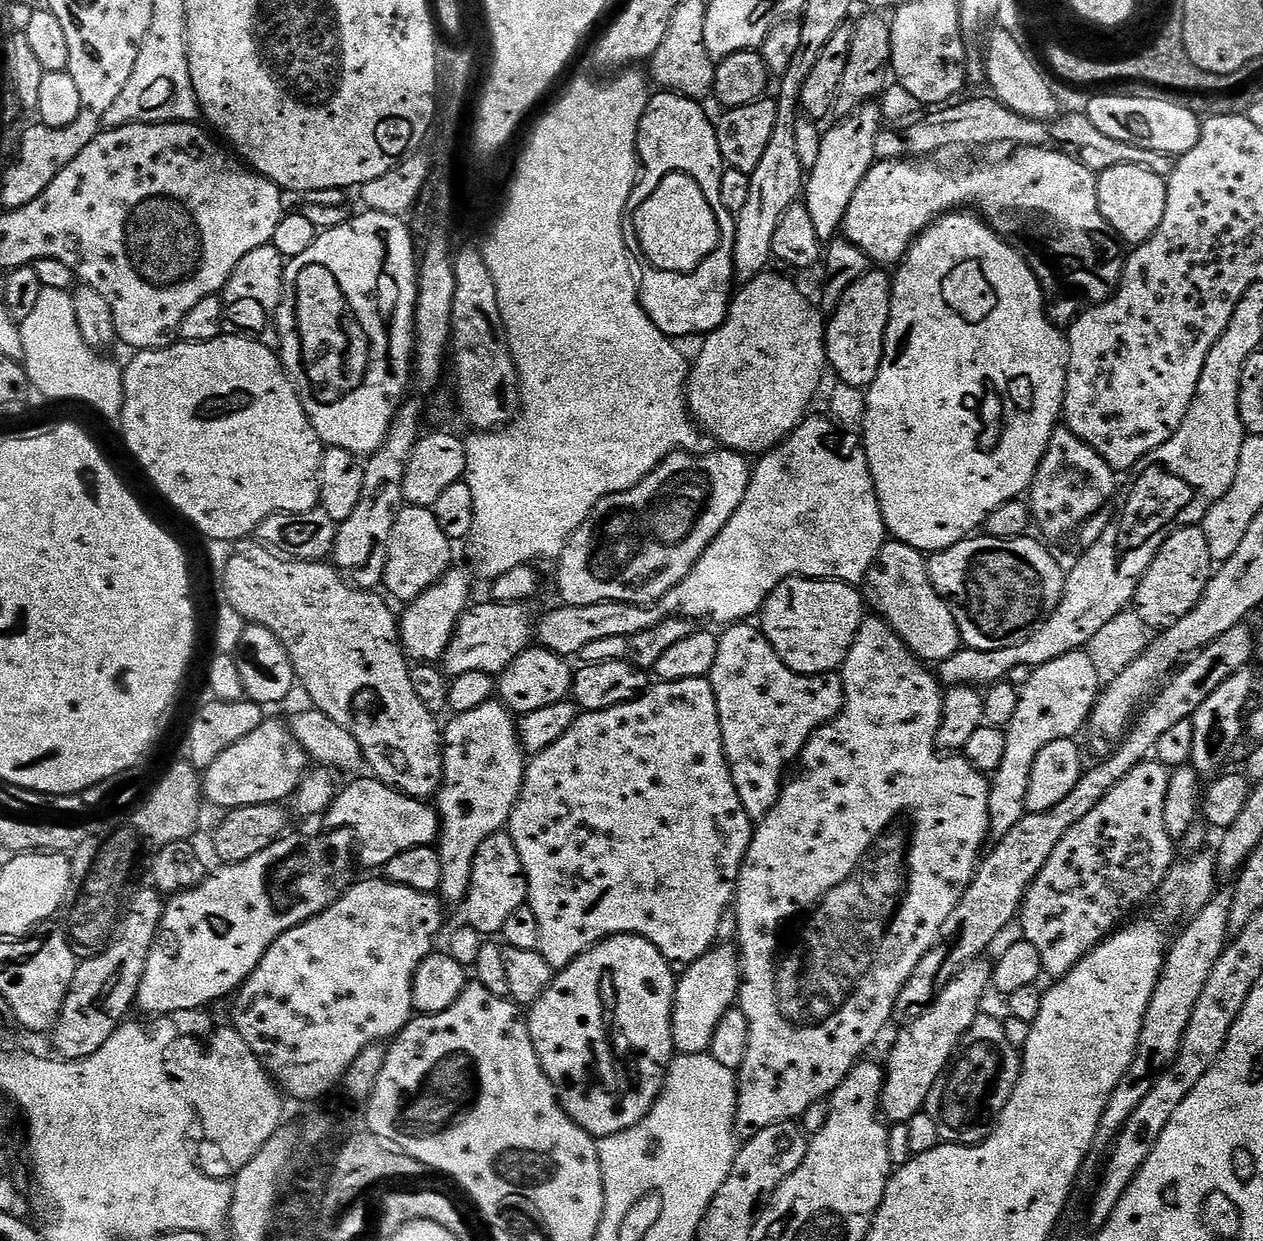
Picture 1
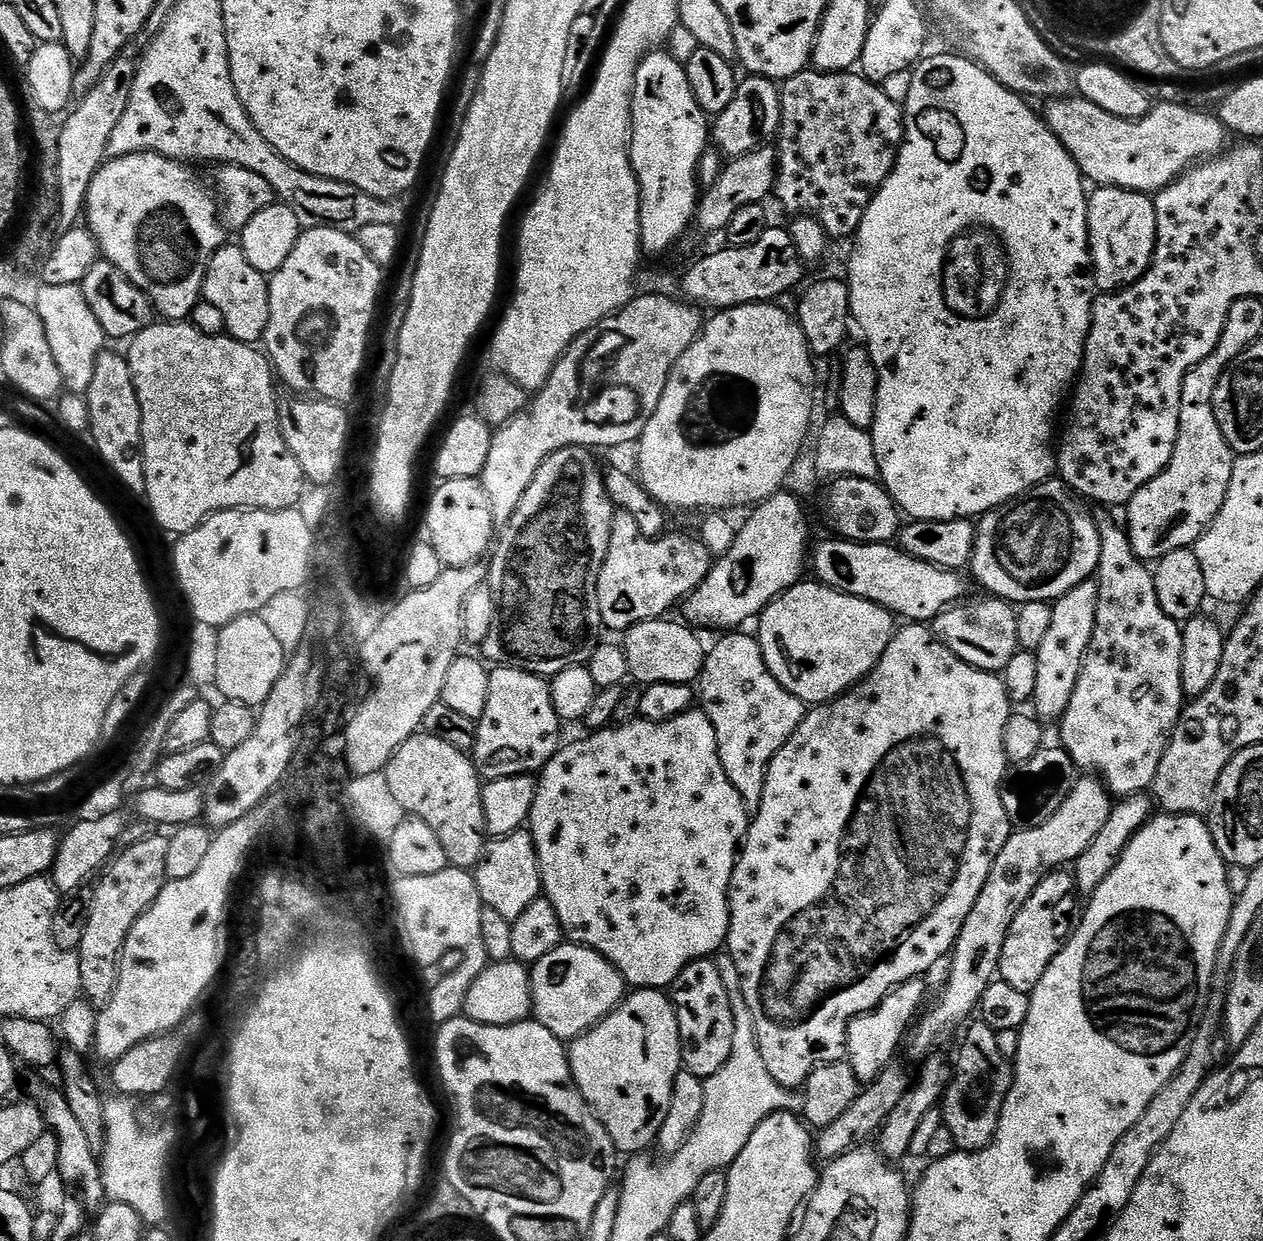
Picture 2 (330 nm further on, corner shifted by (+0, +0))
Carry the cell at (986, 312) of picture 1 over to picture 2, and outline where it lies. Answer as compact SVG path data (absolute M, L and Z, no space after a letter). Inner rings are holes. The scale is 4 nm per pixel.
M928 54L928 55L925 55L925 56L924 56L924 57L923 57L923 59L921 59L921 61L920 61L920 63L919 63L919 64L917 64L917 65L916 65L916 67L915 67L915 69L914 69L914 71L913 71L913 72L912 72L912 81L911 81L911 82L910 82L910 94L909 94L909 95L908 95L908 97L907 97L907 98L906 98L906 102L905 102L905 103L904 103L904 105L902 105L902 111L903 111L903 113L904 113L904 143L903 143L903 144L901 144L901 146L900 146L900 150L899 150L899 152L897 152L897 154L896 154L896 164L895 164L895 165L894 165L894 166L893 166L893 168L892 168L892 172L891 172L891 174L889 174L889 176L888 176L888 177L887 177L887 178L886 178L886 182L885 182L885 183L884 183L884 184L881 184L881 185L880 185L880 187L879 187L879 188L877 188L877 190L876 190L876 195L875 195L875 196L873 196L873 198L872 198L872 201L871 201L871 202L870 202L870 206L869 206L869 207L868 207L868 208L867 208L867 209L866 209L866 210L865 210L865 212L864 212L864 217L863 217L863 218L862 218L862 222L861 222L861 223L860 223L860 229L859 229L859 230L858 230L858 231L857 231L857 232L856 232L856 234L855 234L855 237L854 237L854 243L856 243L856 245L854 245L854 246L853 246L853 248L852 248L852 261L850 261L850 262L849 262L849 264L848 264L848 276L847 276L847 275L846 275L846 283L847 283L847 286L848 286L848 306L849 306L849 309L850 309L850 316L851 316L851 319L852 319L852 320L853 320L853 321L854 321L854 324L855 324L855 327L856 327L856 324L857 324L857 326L858 326L858 327L860 327L860 332L861 332L861 334L862 334L862 335L864 335L864 340L865 340L865 341L864 341L864 340L863 340L863 343L864 343L864 344L865 344L865 345L866 345L866 347L867 347L867 349L868 349L868 353L869 353L869 354L870 354L870 358L871 358L871 359L872 359L872 361L873 361L873 362L874 362L874 366L875 366L875 367L876 367L876 373L877 373L877 374L878 374L878 394L877 394L877 395L876 395L876 413L875 413L875 414L874 414L874 422L873 422L873 423L872 423L872 426L871 426L871 429L870 429L870 431L871 431L871 434L872 434L872 441L873 441L873 442L874 442L874 454L875 454L875 455L876 455L876 457L877 457L877 458L878 458L878 466L879 466L879 467L880 467L880 480L881 480L881 481L882 481L882 485L883 485L883 488L884 488L884 489L885 489L885 491L887 491L887 492L888 492L888 493L889 493L889 495L891 495L891 496L892 496L892 500L893 500L893 502L894 502L894 503L895 503L895 504L896 504L896 506L897 506L897 508L899 508L899 511L900 511L900 512L901 512L901 513L903 513L903 515L904 515L904 516L905 516L905 517L908 517L908 518L911 518L911 519L912 519L912 520L966 520L966 519L969 519L969 518L979 518L979 517L981 517L981 516L983 516L983 515L984 515L984 513L986 513L986 512L989 512L989 511L990 511L990 510L994 510L994 509L995 509L995 508L997 508L997 507L998 507L998 506L1002 506L1002 505L1003 505L1003 504L1005 504L1005 503L1006 503L1006 502L1010 502L1010 501L1011 501L1011 500L1013 500L1013 499L1014 499L1014 498L1018 498L1018 497L1019 497L1019 496L1021 496L1021 495L1022 495L1022 494L1023 494L1023 493L1024 493L1024 492L1028 492L1028 491L1029 491L1029 490L1030 490L1030 489L1031 489L1031 488L1033 488L1033 487L1034 487L1034 486L1038 486L1038 485L1039 485L1039 484L1041 484L1041 483L1042 483L1042 482L1046 482L1046 481L1047 481L1047 480L1050 480L1050 479L1053 479L1053 476L1054 476L1054 473L1055 473L1055 472L1056 472L1056 471L1057 471L1057 468L1058 468L1058 465L1057 465L1057 463L1056 463L1056 453L1057 453L1057 449L1056 449L1056 448L1055 448L1055 447L1054 447L1054 437L1055 437L1055 436L1056 436L1056 435L1057 435L1057 432L1058 432L1058 424L1057 424L1057 428L1056 428L1056 411L1058 411L1058 410L1059 410L1059 408L1060 408L1060 403L1062 403L1062 402L1063 402L1063 400L1064 400L1064 403L1065 403L1065 400L1066 400L1066 397L1067 397L1067 396L1068 396L1068 395L1069 395L1069 392L1070 392L1070 389L1071 389L1071 388L1072 388L1072 387L1073 387L1073 384L1074 384L1074 381L1075 381L1075 380L1076 380L1076 379L1077 379L1077 377L1079 377L1079 374L1080 374L1080 366L1081 366L1081 364L1083 364L1083 363L1084 363L1084 347L1085 347L1085 346L1086 346L1086 342L1087 342L1087 341L1088 341L1088 331L1089 331L1089 330L1090 330L1090 326L1091 326L1091 325L1092 325L1092 305L1093 305L1093 303L1094 303L1094 281L1093 281L1093 279L1092 279L1092 274L1091 274L1091 271L1090 271L1090 269L1091 269L1091 266L1092 266L1092 252L1091 252L1091 251L1090 251L1090 249L1088 249L1088 198L1089 198L1089 193L1088 193L1088 192L1087 192L1087 191L1085 191L1085 192L1084 192L1084 184L1085 184L1085 185L1086 185L1086 180L1085 180L1085 177L1083 177L1083 176L1081 176L1081 174L1080 174L1080 167L1078 167L1078 166L1077 166L1077 164L1076 164L1076 163L1075 163L1075 162L1074 162L1074 158L1073 158L1073 157L1072 157L1072 156L1071 156L1071 155L1070 155L1070 153L1069 153L1069 152L1068 152L1068 151L1067 151L1067 150L1066 150L1066 149L1064 149L1064 147L1063 147L1063 146L1062 146L1062 142L1061 142L1061 141L1060 141L1060 140L1059 140L1059 139L1058 139L1058 137L1056 137L1056 135L1054 135L1054 133L1052 133L1052 131L1050 131L1050 130L1049 130L1049 128L1048 128L1048 122L1047 122L1047 119L1045 119L1045 117L1044 117L1044 116L1043 116L1043 115L1041 115L1041 113L1040 113L1040 116L1039 116L1039 114L1038 114L1038 113L1036 113L1036 112L1035 112L1035 110L1034 110L1034 109L1032 109L1032 108L1031 108L1031 106L1030 106L1030 105L1028 105L1028 104L1031 104L1031 103L1029 103L1029 101L1028 101L1028 100L1027 100L1027 99L1025 99L1025 97L1023 97L1023 96L1021 96L1021 95L1020 95L1020 93L1018 93L1018 92L1011 92L1011 90L1009 90L1009 89L1008 89L1008 87L1007 87L1007 86L1006 86L1006 85L1005 85L1005 84L1000 84L1000 83L998 83L998 82L997 82L997 81L996 81L996 80L995 80L995 79L994 79L994 78L993 78L993 77L992 77L992 74L991 74L991 72L987 72L987 71L986 71L986 69L985 69L985 68L982 68L982 67L980 67L980 65L979 65L979 64L977 64L977 63L976 63L976 61L975 61L975 60L973 60L973 59L971 59L971 58L969 58L969 57L968 57L968 56L967 56L967 55L964 55L964 54L959 54L959 55L960 55L960 56L931 56L931 54Z

